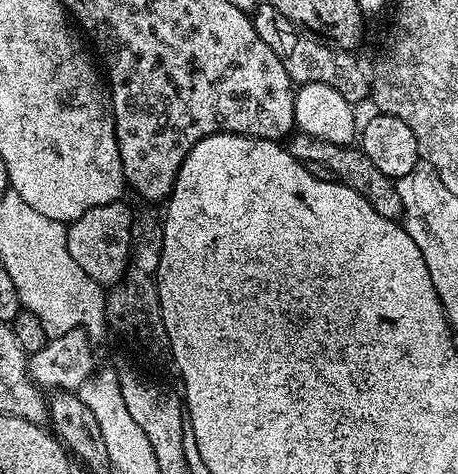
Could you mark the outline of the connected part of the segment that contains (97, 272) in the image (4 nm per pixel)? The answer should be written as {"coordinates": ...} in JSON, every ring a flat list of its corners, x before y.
{"coordinates":[[125,201,99,205,95,209,87,209,83,217,74,219,68,224,67,253,71,253,75,265,87,273,96,283,112,285,119,282,125,275,131,254,131,232,135,227,135,215,129,212]]}

